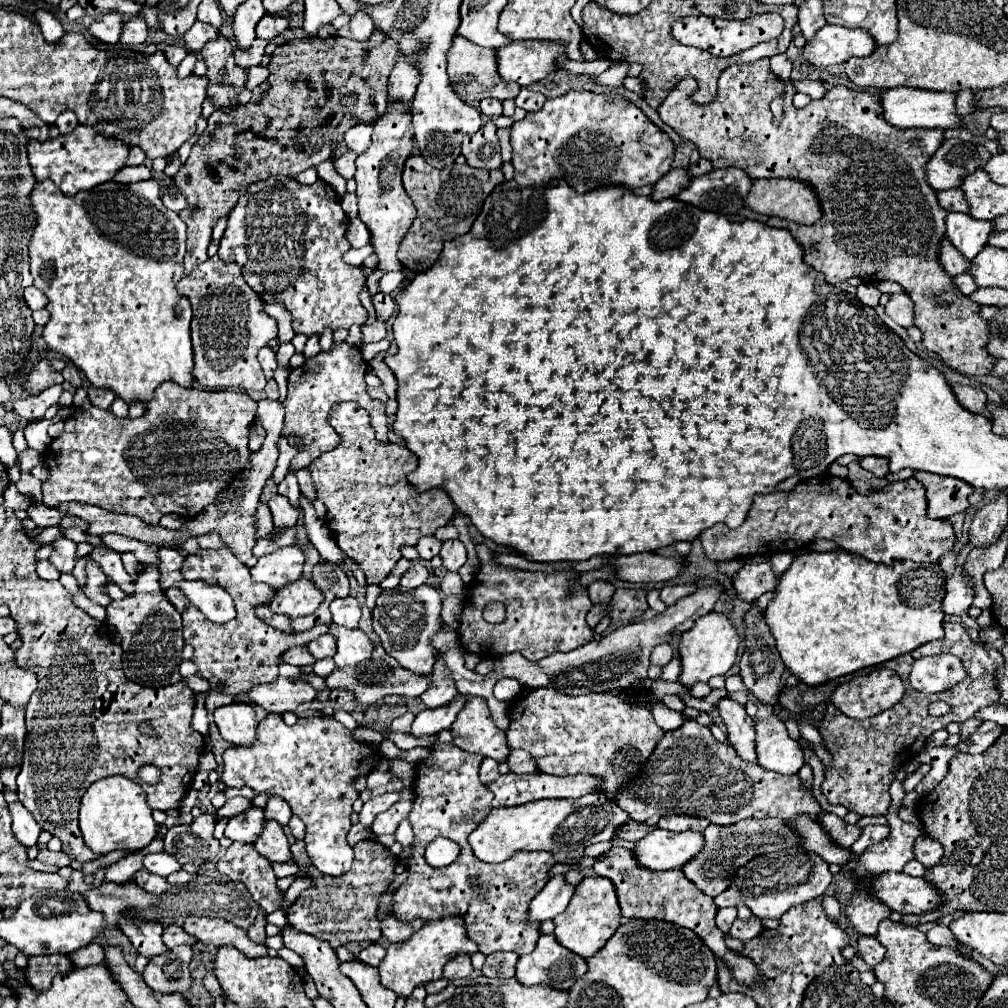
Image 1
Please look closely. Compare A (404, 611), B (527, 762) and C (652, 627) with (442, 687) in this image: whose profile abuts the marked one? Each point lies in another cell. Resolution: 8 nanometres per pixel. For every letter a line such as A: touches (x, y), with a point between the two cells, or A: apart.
A: touches (434, 662)
B: apart
C: touches (450, 673)

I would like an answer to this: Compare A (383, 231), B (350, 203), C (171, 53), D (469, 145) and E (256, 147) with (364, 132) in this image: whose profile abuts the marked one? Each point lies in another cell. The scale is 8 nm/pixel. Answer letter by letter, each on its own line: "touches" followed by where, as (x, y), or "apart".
A: touches (370, 142)
B: apart
C: apart
D: apart
E: touches (356, 124)

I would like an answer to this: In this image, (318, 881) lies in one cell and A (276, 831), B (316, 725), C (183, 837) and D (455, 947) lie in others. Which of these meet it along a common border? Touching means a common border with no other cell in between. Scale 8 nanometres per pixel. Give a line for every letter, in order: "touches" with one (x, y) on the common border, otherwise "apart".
A: touches (291, 851)
B: touches (321, 871)
C: apart
D: touches (403, 941)

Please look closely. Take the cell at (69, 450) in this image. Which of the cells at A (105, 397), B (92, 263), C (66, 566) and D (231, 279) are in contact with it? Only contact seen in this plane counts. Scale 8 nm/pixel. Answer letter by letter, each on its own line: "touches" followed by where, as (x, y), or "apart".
A: touches (100, 407)
B: touches (171, 382)
C: apart
D: touches (228, 388)

